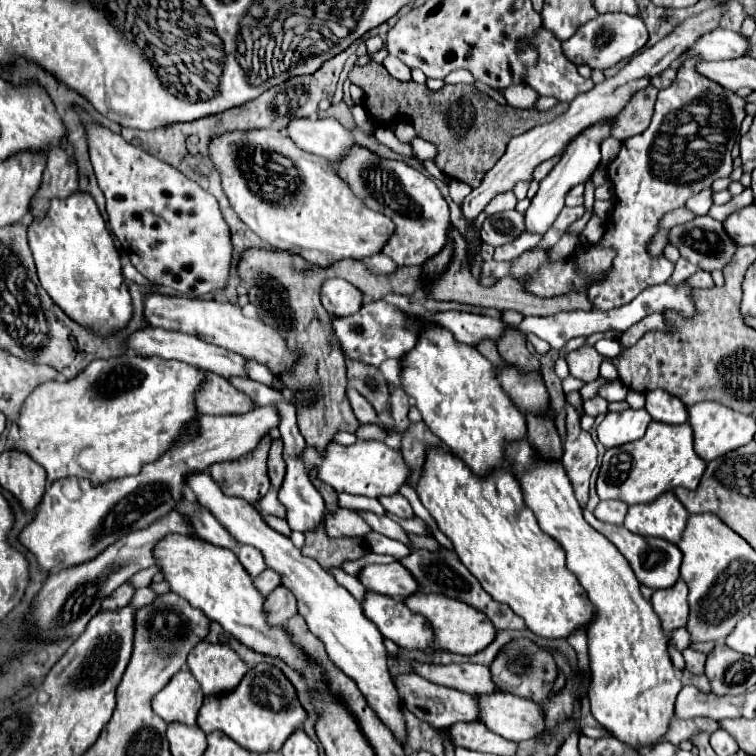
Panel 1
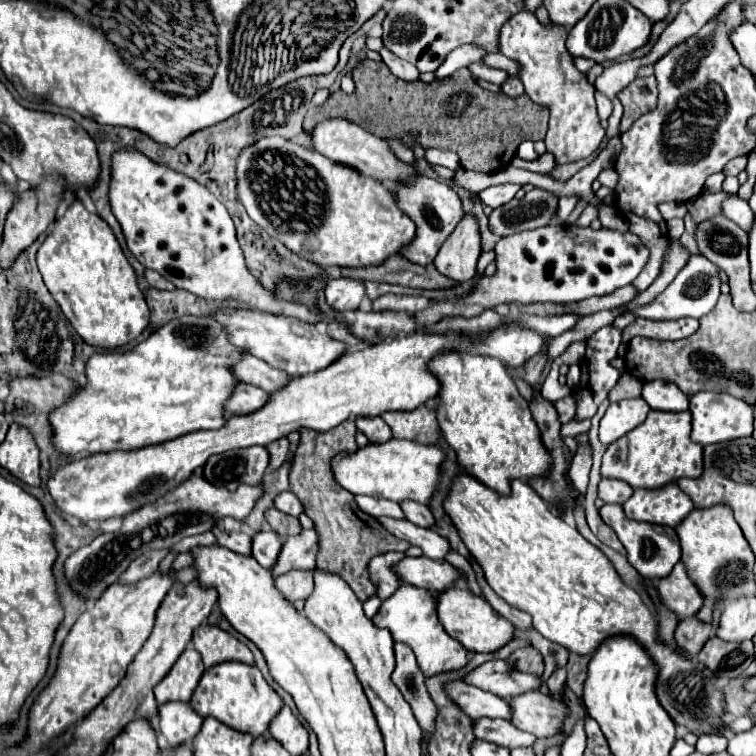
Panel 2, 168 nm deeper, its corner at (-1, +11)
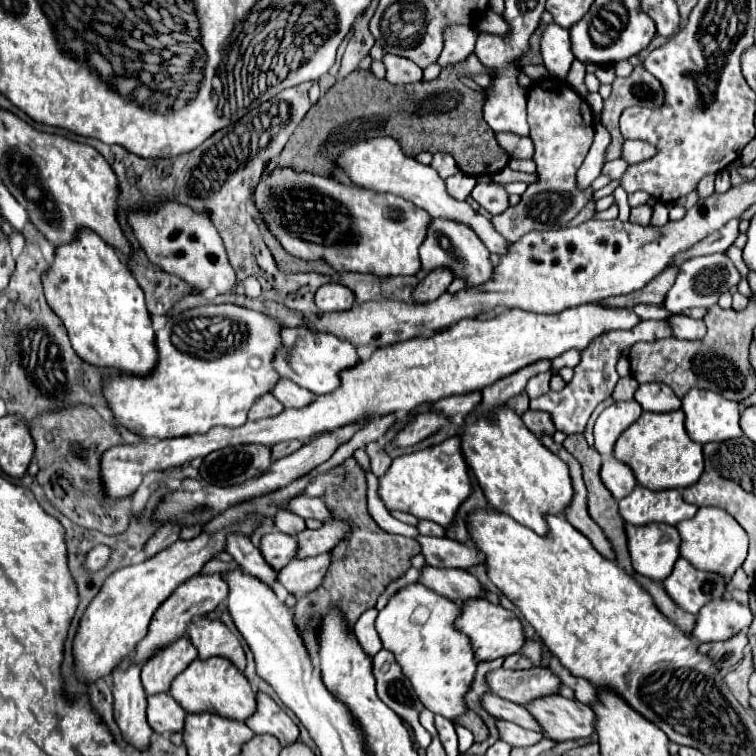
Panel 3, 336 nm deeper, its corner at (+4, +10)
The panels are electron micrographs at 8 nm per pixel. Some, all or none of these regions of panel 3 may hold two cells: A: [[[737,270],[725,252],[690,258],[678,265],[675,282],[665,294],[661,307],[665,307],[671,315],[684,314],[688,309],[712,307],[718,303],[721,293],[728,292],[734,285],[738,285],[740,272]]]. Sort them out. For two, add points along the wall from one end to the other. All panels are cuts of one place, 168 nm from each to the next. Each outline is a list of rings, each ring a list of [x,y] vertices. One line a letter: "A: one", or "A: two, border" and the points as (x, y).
A: one

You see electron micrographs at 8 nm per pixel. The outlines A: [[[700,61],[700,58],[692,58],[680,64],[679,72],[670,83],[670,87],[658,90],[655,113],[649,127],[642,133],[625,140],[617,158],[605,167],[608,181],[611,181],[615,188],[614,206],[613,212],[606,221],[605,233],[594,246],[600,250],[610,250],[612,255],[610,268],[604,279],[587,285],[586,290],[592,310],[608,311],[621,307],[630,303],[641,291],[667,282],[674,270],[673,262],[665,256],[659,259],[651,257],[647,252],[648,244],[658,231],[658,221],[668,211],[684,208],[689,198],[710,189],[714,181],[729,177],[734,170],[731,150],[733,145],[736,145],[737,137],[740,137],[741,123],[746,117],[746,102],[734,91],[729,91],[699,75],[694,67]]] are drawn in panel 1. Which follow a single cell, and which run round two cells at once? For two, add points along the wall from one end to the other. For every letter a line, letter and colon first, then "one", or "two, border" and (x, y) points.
A: one

